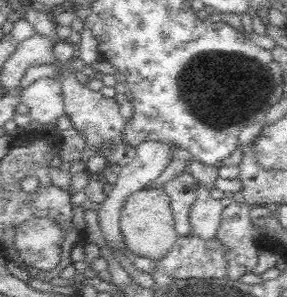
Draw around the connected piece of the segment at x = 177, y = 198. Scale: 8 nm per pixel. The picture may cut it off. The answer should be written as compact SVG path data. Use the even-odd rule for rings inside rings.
M186 171L163 185L164 191L171 197L175 230L179 236L184 237L191 232L189 211L190 205L196 199L199 182L200 175Z

